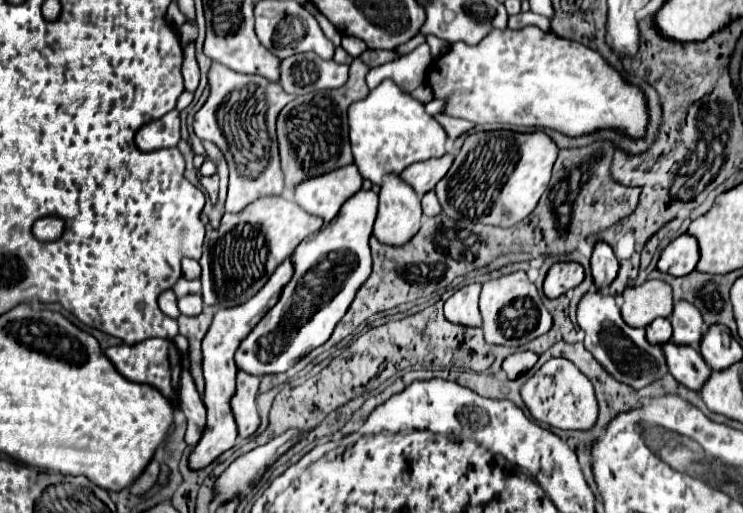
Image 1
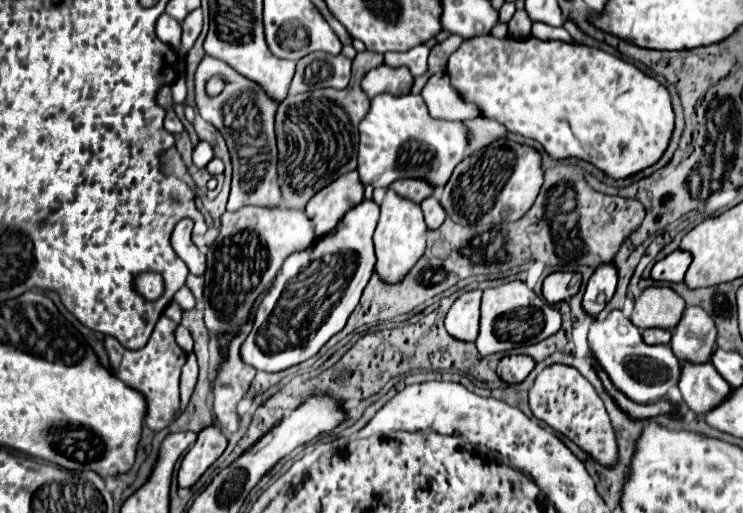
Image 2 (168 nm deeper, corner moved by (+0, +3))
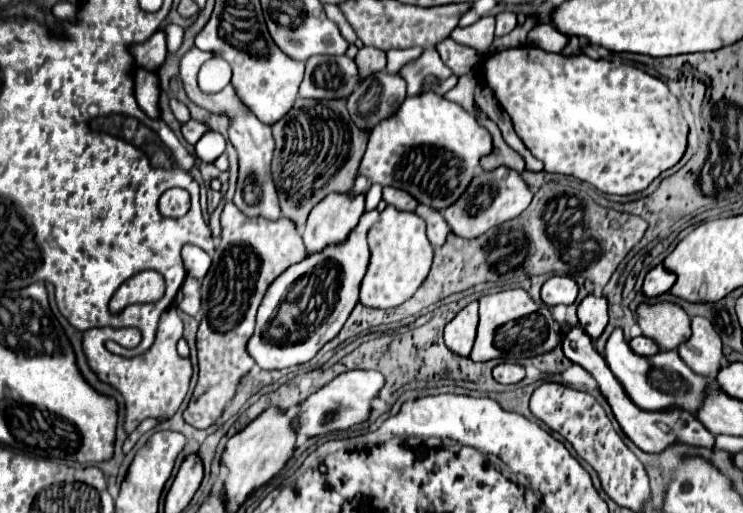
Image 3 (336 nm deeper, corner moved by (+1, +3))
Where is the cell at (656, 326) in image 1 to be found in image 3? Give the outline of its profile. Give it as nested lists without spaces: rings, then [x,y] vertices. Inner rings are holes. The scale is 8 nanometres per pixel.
[[[646,336],[632,338],[632,340],[630,340],[630,348],[632,348],[632,352],[638,354],[638,356],[654,356],[654,354],[658,354],[658,350],[660,350],[660,348],[656,346],[656,342],[650,340],[650,338],[646,338]]]

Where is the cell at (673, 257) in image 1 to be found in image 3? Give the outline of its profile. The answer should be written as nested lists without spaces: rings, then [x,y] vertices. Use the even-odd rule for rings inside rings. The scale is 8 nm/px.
[[[658,264],[656,268],[652,268],[652,270],[646,274],[642,292],[644,292],[646,298],[656,298],[656,296],[668,292],[668,290],[672,288],[674,280],[676,280],[676,276],[672,276],[670,272],[664,270],[662,264]]]

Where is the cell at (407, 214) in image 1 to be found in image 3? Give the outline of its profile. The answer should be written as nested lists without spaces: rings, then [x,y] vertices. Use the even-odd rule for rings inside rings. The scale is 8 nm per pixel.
[[[386,206],[380,212],[378,222],[368,232],[368,246],[370,246],[370,264],[366,276],[360,286],[360,304],[366,308],[396,308],[404,304],[426,280],[434,248],[426,238],[426,224],[414,212],[396,212],[396,208]]]

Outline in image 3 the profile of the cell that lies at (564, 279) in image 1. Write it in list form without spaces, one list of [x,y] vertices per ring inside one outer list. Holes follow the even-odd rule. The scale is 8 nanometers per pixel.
[[[552,276],[542,286],[542,302],[548,306],[556,304],[572,304],[578,296],[578,286],[568,276]]]

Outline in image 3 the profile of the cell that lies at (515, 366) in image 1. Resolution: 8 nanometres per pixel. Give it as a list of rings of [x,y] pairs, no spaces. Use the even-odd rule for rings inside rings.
[[[498,364],[494,368],[494,380],[500,384],[518,384],[524,378],[524,368],[518,364]]]

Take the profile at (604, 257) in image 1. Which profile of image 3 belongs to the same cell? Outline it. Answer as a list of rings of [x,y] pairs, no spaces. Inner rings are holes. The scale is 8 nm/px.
[[[586,296],[578,306],[578,320],[592,340],[600,338],[608,322],[608,304],[604,296]]]

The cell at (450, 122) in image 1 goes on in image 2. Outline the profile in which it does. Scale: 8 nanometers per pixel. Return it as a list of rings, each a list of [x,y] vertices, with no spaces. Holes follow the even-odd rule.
[[[483,116],[473,118],[473,120],[465,120],[463,124],[465,124],[467,132],[469,132],[469,150],[471,152],[475,152],[481,146],[485,146],[485,144],[489,144],[489,142],[493,142],[493,140],[507,134],[507,130],[501,124],[491,122],[491,120],[483,118]]]

